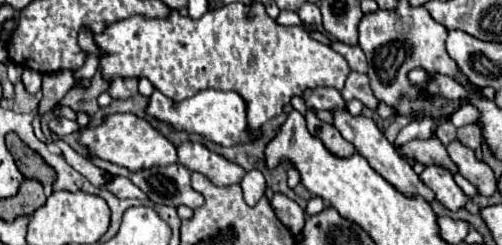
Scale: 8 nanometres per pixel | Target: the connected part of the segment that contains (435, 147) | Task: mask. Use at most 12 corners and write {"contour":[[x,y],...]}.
{"contour":[[436,137],[412,139],[398,151],[422,165],[440,165],[458,173]]}

